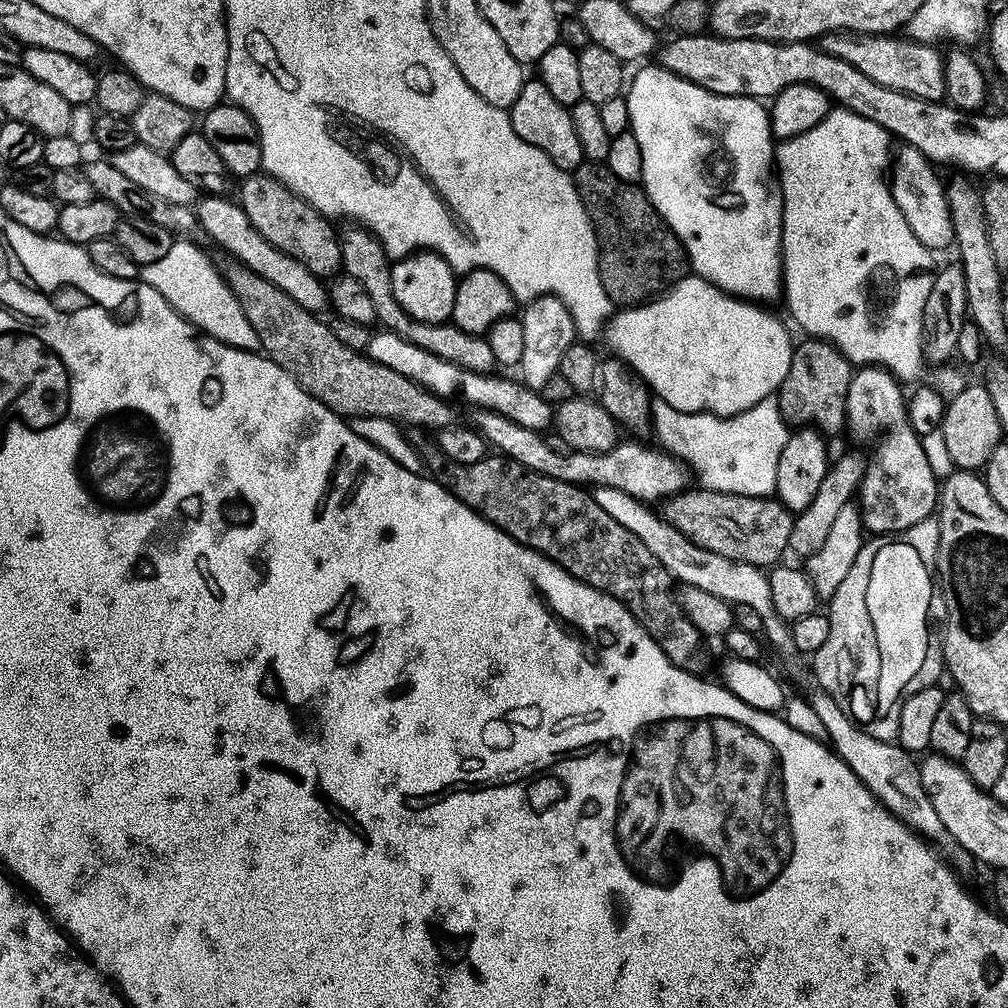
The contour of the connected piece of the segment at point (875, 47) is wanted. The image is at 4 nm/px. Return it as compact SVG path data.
M847 30L825 32L819 37L818 47L826 54L850 62L866 78L886 86L890 90L905 92L923 100L943 101L948 95L946 74L939 47L928 42L917 42L911 38L899 40L896 34L857 34Z

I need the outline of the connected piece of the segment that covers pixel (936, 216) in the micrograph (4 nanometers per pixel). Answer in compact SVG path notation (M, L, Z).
M904 146L901 149L897 156L895 153L890 164L890 187L898 210L902 210L902 218L906 218L906 226L914 230L914 238L918 238L918 242L922 242L922 246L929 250L951 245L955 232L945 181L940 181L936 173L939 171L917 148Z

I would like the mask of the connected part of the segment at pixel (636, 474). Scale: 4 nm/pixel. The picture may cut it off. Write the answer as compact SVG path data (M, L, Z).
M632 442L636 444L617 443L616 447L608 452L573 452L571 450L560 450L556 455L556 460L560 460L560 480L569 482L583 482L588 486L599 486L605 484L614 490L622 490L630 494L635 500L645 502L663 501L669 496L675 496L678 492L683 492L689 487L690 472L683 460L676 459L671 452L665 452L659 447L647 448L647 443Z

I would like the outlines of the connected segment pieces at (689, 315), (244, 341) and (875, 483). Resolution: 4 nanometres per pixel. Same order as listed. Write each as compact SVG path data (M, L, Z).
M686 274L680 280L675 281L667 292L647 301L641 302L635 306L625 307L617 311L615 315L607 321L606 336L608 332L608 344L613 348L615 355L628 365L631 371L635 372L639 379L648 385L649 389L659 399L665 400L674 410L683 412L713 412L716 416L736 416L740 412L745 412L754 407L758 402L762 402L766 397L779 393L782 382L790 370L792 361L792 350L794 339L788 333L788 328L772 312L767 312L767 307L761 306L756 302L749 302L734 296L728 295L720 288L715 288L708 280L703 280L695 274Z
M177 239L170 246L166 258L158 258L158 262L143 265L142 280L158 290L158 294L170 302L178 315L208 336L229 344L231 348L245 348L247 352L260 348L258 334L254 334L250 322L246 322L246 314L242 314L228 283L220 277L219 271L208 261L202 249Z
M896 428L892 432L896 440L884 440L876 452L876 461L867 465L860 483L858 504L863 520L863 527L872 534L894 533L906 530L923 519L931 517L938 508L938 478L930 466L930 458L926 458L923 443L917 440L900 440L904 432Z

